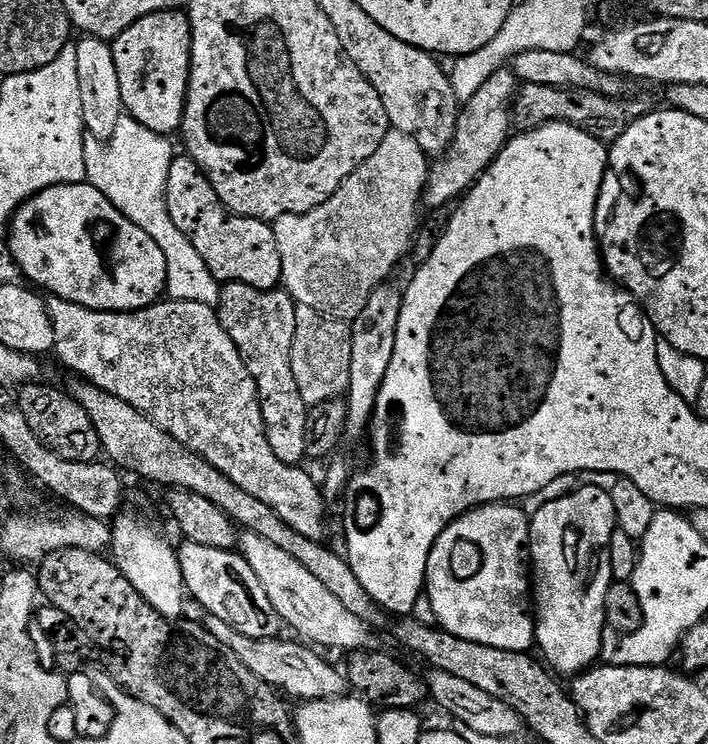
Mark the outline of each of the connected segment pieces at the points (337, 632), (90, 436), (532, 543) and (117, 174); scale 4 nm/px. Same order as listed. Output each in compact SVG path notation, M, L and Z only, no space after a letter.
M246 531L239 533L238 552L250 566L250 570L258 574L258 582L262 582L262 590L266 590L266 598L270 598L270 606L274 606L287 627L289 624L297 632L297 637L320 650L360 650L367 645L364 643L370 635L368 625L354 618L354 614L350 614L350 610L346 610L346 606L342 606L342 602L338 602L338 598L334 598L334 594L330 594L330 590L326 590L326 586L322 586L322 582L318 582L314 574L310 574L310 570L304 569L299 562L294 562L290 554L278 550L278 546L266 542L266 538L258 538L258 534Z
M33 382L19 389L18 399L22 414L26 414L26 422L30 422L30 430L38 434L47 448L60 453L62 458L70 462L91 464L101 455L98 430L94 430L90 414L86 414L86 410L82 410L82 406L78 406L78 402L67 391L59 392L56 388L47 388L44 382Z
M580 488L577 492L568 492L565 496L560 496L557 500L548 500L535 513L530 516L528 526L528 550L530 553L530 576L534 581L534 619L536 622L536 642L535 647L540 648L539 655L542 657L543 663L547 665L553 673L561 674L565 672L568 678L575 677L577 674L593 667L601 659L600 646L603 638L604 622L604 603L606 602L606 594L608 587L614 583L612 579L612 567L608 558L608 547L610 546L610 538L613 532L617 531L616 511L614 510L614 502L612 501L611 491L600 488Z
M126 114L118 118L118 127L106 143L103 140L92 140L90 147L84 151L87 183L102 190L102 194L110 198L112 205L126 219L134 222L134 226L142 226L142 230L146 230L146 234L158 242L162 254L166 254L166 292L171 299L216 306L220 303L221 281L210 274L198 250L190 246L190 238L186 238L186 234L174 226L174 218L170 218L170 210L166 206L166 178L174 159L170 141L168 136L160 136L154 130L142 126L133 116Z

